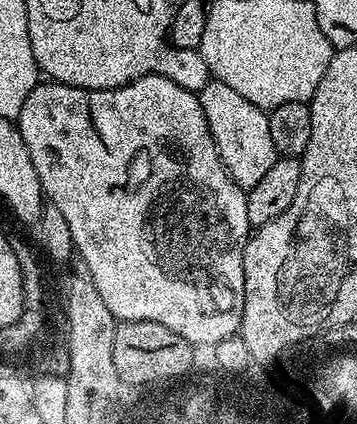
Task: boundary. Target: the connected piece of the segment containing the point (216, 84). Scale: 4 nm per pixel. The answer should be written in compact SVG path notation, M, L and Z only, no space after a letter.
M211 79L203 89L197 94L199 101L201 102L201 110L205 110L205 118L209 122L209 130L213 134L213 142L217 146L217 150L221 154L221 162L227 168L227 172L236 180L239 187L248 190L257 185L257 182L261 181L261 168L267 160L267 152L269 150L263 150L263 148L269 148L265 146L263 142L269 142L273 138L267 138L265 132L265 126L269 126L269 115L264 109L253 106L253 102L249 102L249 98L243 97L241 94L237 94L237 90L232 90L230 86L225 86L225 82L220 80Z

